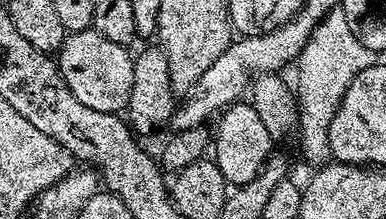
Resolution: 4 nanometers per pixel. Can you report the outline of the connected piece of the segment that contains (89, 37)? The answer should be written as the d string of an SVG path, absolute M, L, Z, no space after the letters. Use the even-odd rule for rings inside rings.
M94 29L76 31L63 40L63 46L57 52L57 62L65 85L69 85L73 97L77 97L81 105L116 113L126 108L129 93L133 89L135 63L128 48L113 41L105 41L105 37L98 35Z

